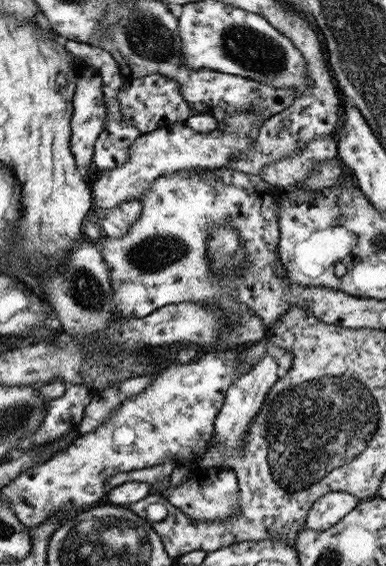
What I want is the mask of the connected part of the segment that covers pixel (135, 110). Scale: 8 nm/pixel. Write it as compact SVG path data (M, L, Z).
M160 73L149 74L143 77L130 78L119 90L120 111L124 120L130 122L141 135L150 134L157 128L170 127L178 122L186 122L193 110L179 92L178 83Z

